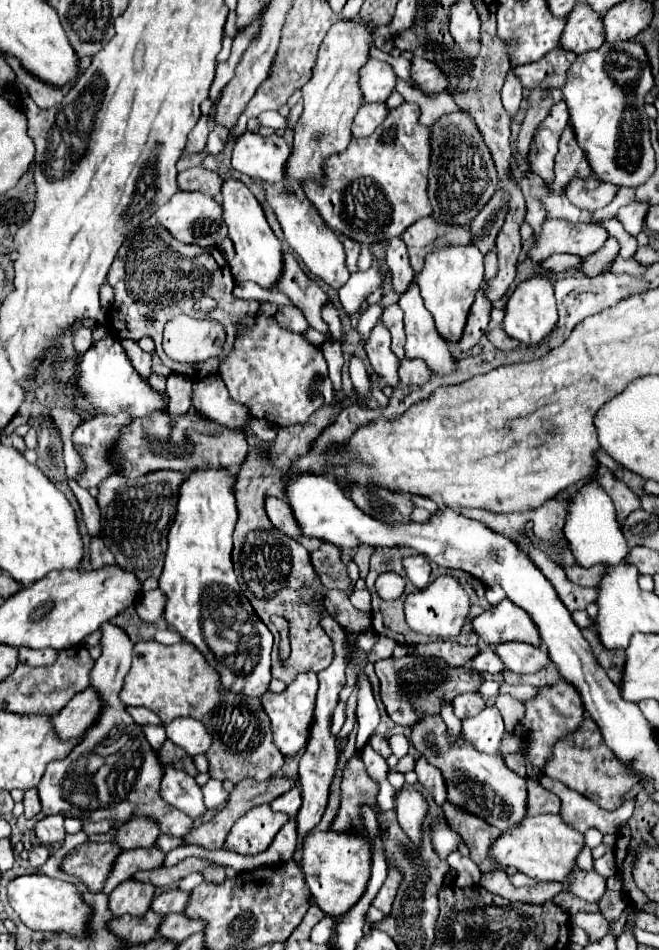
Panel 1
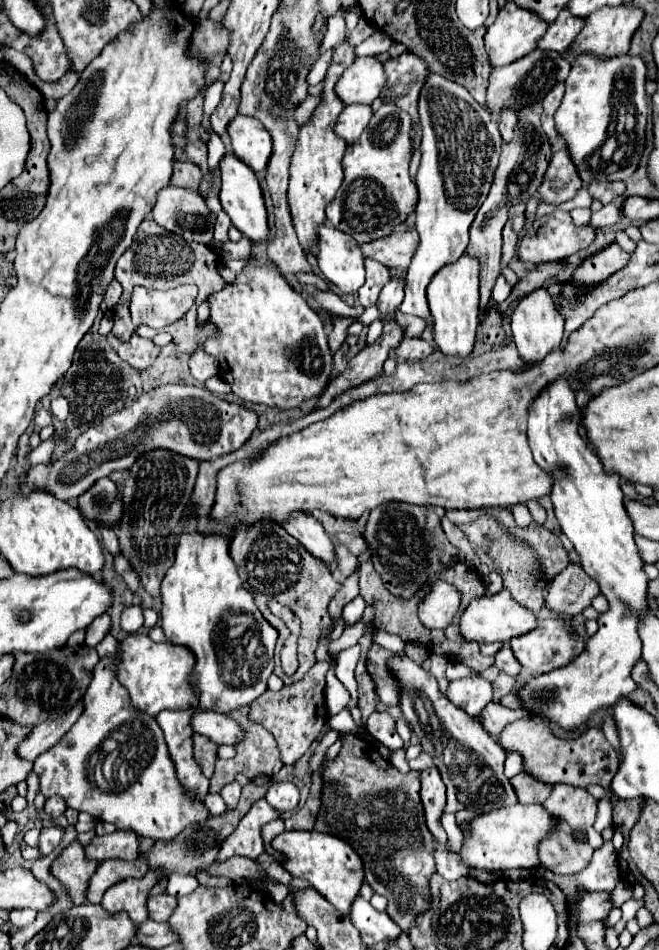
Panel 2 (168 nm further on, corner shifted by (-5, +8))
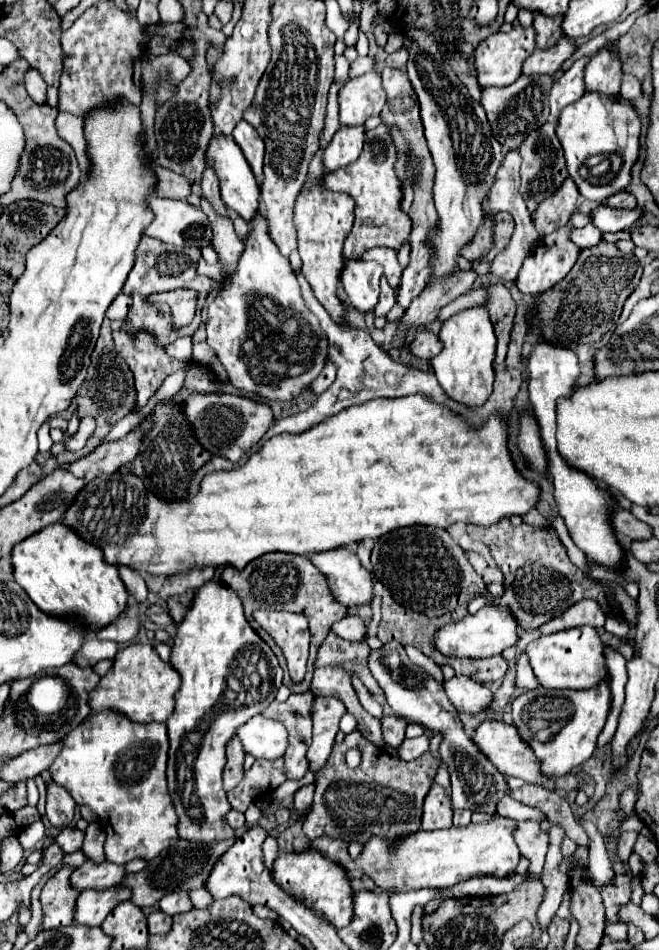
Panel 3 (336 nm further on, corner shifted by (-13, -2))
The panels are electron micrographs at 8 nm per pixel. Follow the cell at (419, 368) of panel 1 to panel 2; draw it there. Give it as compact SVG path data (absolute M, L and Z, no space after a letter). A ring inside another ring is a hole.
M405 337L395 349L395 353L403 361L419 361L419 359L427 359L433 353L433 345L417 337Z

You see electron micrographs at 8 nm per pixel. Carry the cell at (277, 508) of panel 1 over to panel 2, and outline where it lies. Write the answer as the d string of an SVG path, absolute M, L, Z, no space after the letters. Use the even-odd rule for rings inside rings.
M295 513L285 531L301 541L301 545L319 561L333 567L335 565L335 545L331 537L325 533L323 525L305 513Z

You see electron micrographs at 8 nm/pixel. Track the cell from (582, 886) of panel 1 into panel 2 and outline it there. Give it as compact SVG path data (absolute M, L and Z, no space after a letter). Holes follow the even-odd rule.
M555 829L547 841L539 841L538 854L541 865L557 874L573 875L589 865L593 847L589 843L575 843L571 835Z

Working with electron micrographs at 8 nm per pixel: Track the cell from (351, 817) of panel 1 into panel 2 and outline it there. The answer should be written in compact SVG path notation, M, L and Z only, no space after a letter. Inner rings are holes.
M341 731L339 735L343 741L339 755L325 761L321 809L315 819L315 829L323 833L329 831L331 835L341 837L357 851L365 867L365 881L373 887L375 893L381 893L389 899L387 913L401 927L401 931L407 933L415 915L429 909L429 879L435 873L435 843L431 831L425 825L423 805L419 797L419 771L411 769L407 775L401 775L389 761L379 757L375 743L347 731Z

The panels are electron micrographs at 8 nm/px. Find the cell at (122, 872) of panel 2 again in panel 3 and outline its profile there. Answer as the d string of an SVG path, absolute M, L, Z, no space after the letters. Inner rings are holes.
M115 885L111 889L85 889L75 907L75 923L99 927L121 901L131 899L131 891L123 885Z

